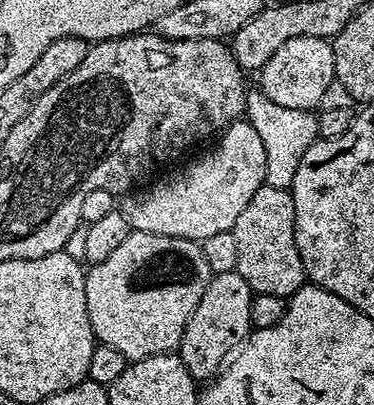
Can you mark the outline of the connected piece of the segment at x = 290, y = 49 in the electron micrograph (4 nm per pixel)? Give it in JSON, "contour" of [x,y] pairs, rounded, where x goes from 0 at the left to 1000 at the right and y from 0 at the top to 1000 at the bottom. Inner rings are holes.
{"contour":[[[789,91],[746,111],[746,121],[735,121],[735,131],[725,131],[719,148],[698,163],[693,222],[725,240],[735,259],[837,274],[856,267],[864,227],[874,210],[885,210],[893,190],[896,141],[888,104],[853,91]]]}

